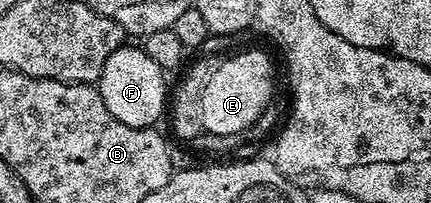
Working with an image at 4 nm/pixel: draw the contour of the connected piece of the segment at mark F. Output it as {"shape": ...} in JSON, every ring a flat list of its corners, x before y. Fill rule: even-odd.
{"shape":[[124,44,105,60,105,68,101,68,101,76,97,89,101,100,105,100,105,108,121,120,121,124,129,124,133,128,142,126,151,128,156,125,159,117,164,117,165,107,169,102,169,82,165,79,165,72,149,60,149,56,138,45]]}

